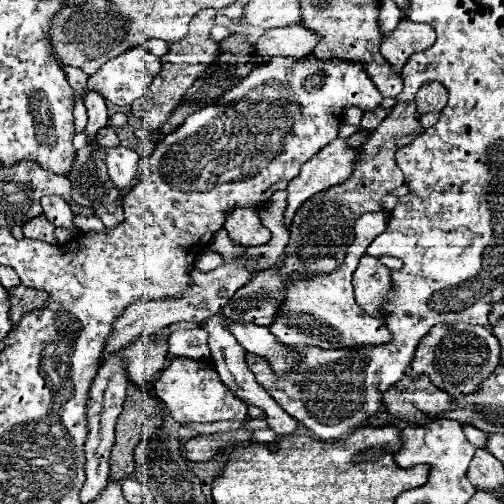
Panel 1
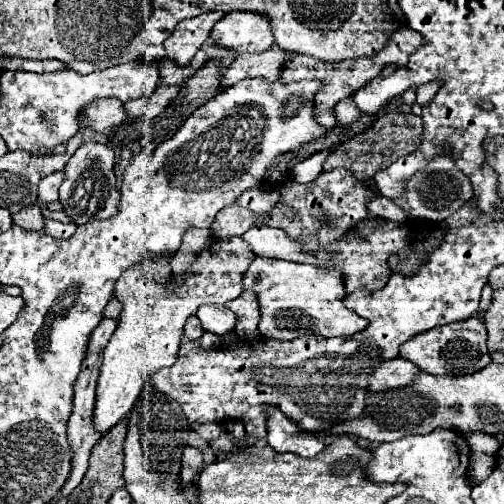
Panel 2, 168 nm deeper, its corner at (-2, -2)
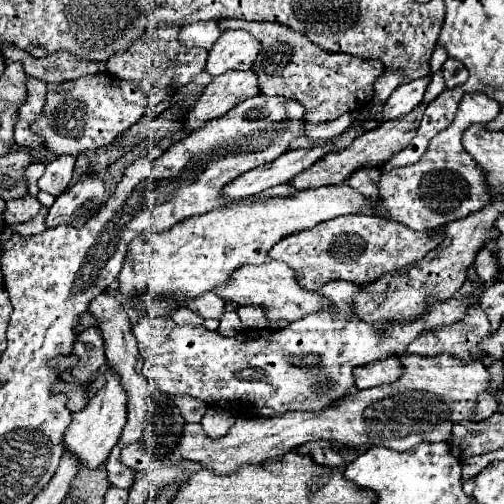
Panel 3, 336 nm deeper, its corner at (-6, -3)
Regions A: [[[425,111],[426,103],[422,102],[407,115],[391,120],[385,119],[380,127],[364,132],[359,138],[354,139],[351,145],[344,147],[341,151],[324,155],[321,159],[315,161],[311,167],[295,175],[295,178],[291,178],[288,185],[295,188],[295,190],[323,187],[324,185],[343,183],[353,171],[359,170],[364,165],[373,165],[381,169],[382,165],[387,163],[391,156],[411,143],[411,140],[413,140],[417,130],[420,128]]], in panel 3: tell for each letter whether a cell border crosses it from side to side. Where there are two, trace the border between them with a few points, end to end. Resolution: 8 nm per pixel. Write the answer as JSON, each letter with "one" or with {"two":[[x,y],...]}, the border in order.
{"A":"one"}

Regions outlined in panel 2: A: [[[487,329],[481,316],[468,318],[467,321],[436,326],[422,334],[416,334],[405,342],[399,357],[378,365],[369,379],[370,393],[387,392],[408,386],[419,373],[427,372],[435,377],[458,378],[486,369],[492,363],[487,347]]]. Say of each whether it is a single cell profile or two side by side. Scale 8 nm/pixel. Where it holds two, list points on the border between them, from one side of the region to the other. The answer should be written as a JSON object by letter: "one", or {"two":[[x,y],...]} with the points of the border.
{"A":{"two":[[399,357],[412,361],[421,370]]}}

